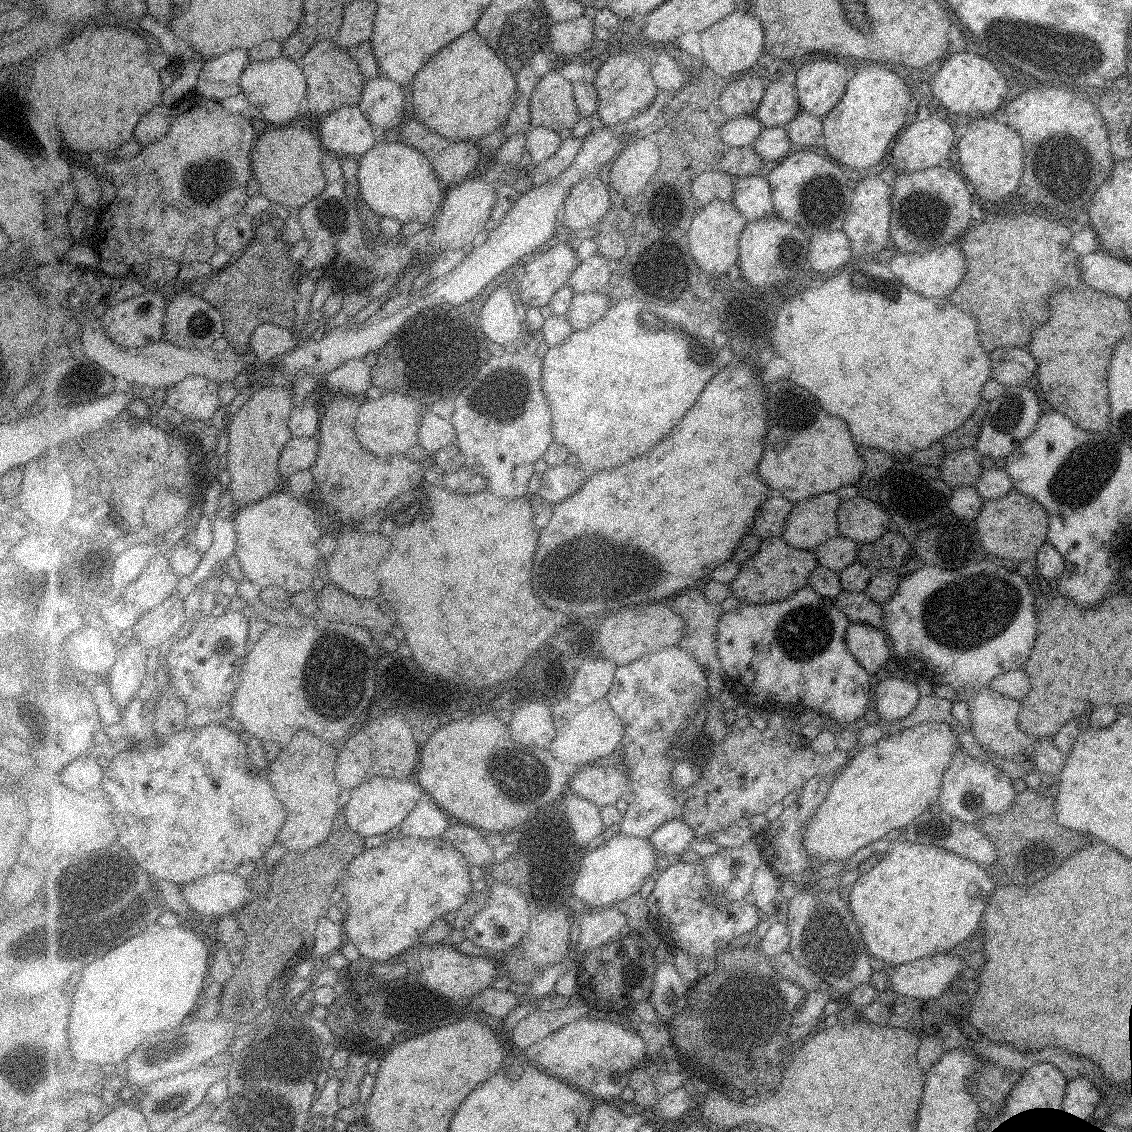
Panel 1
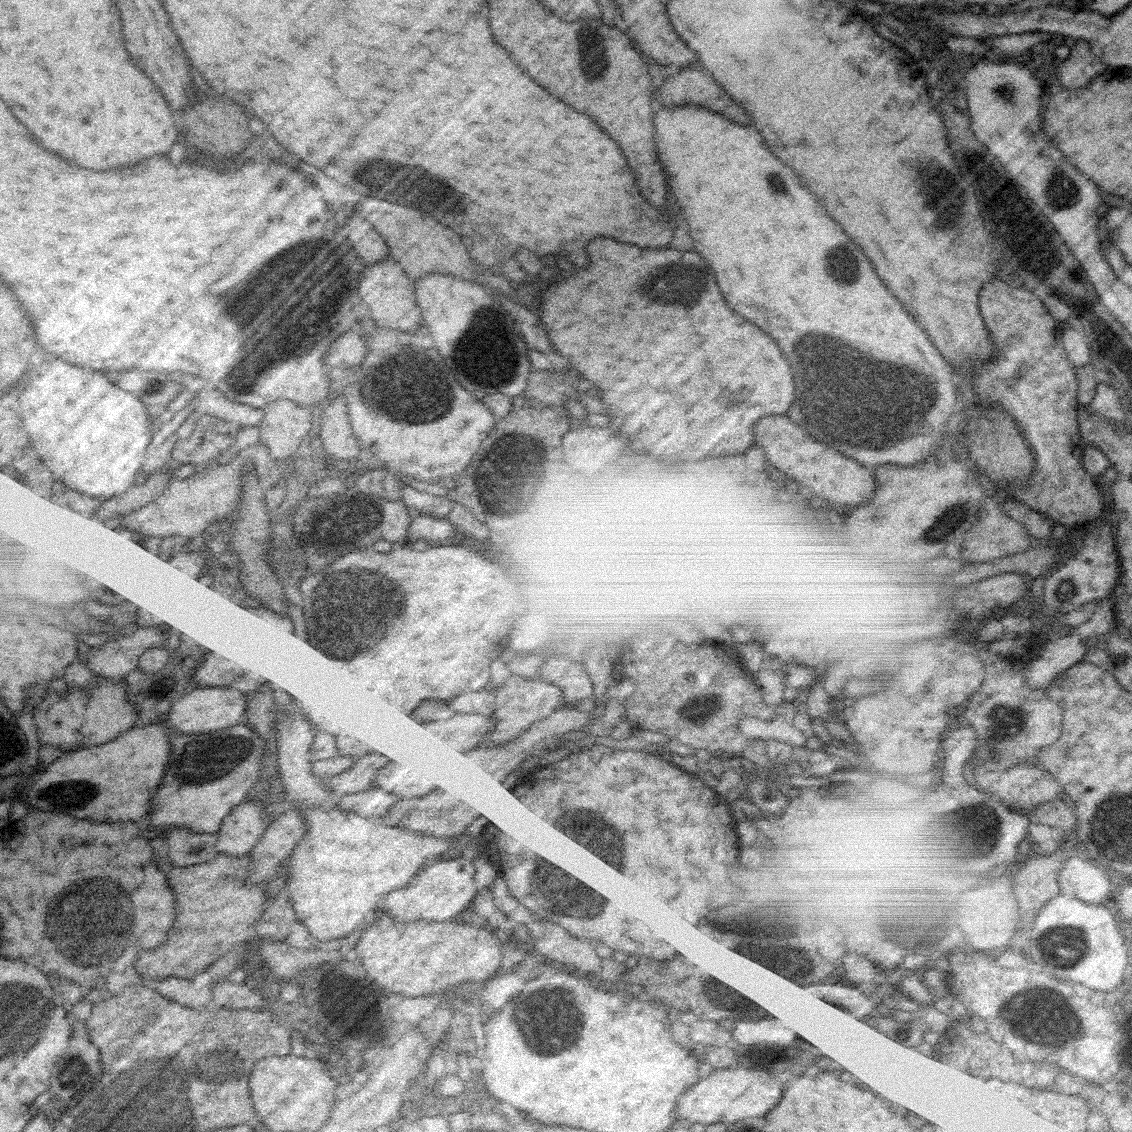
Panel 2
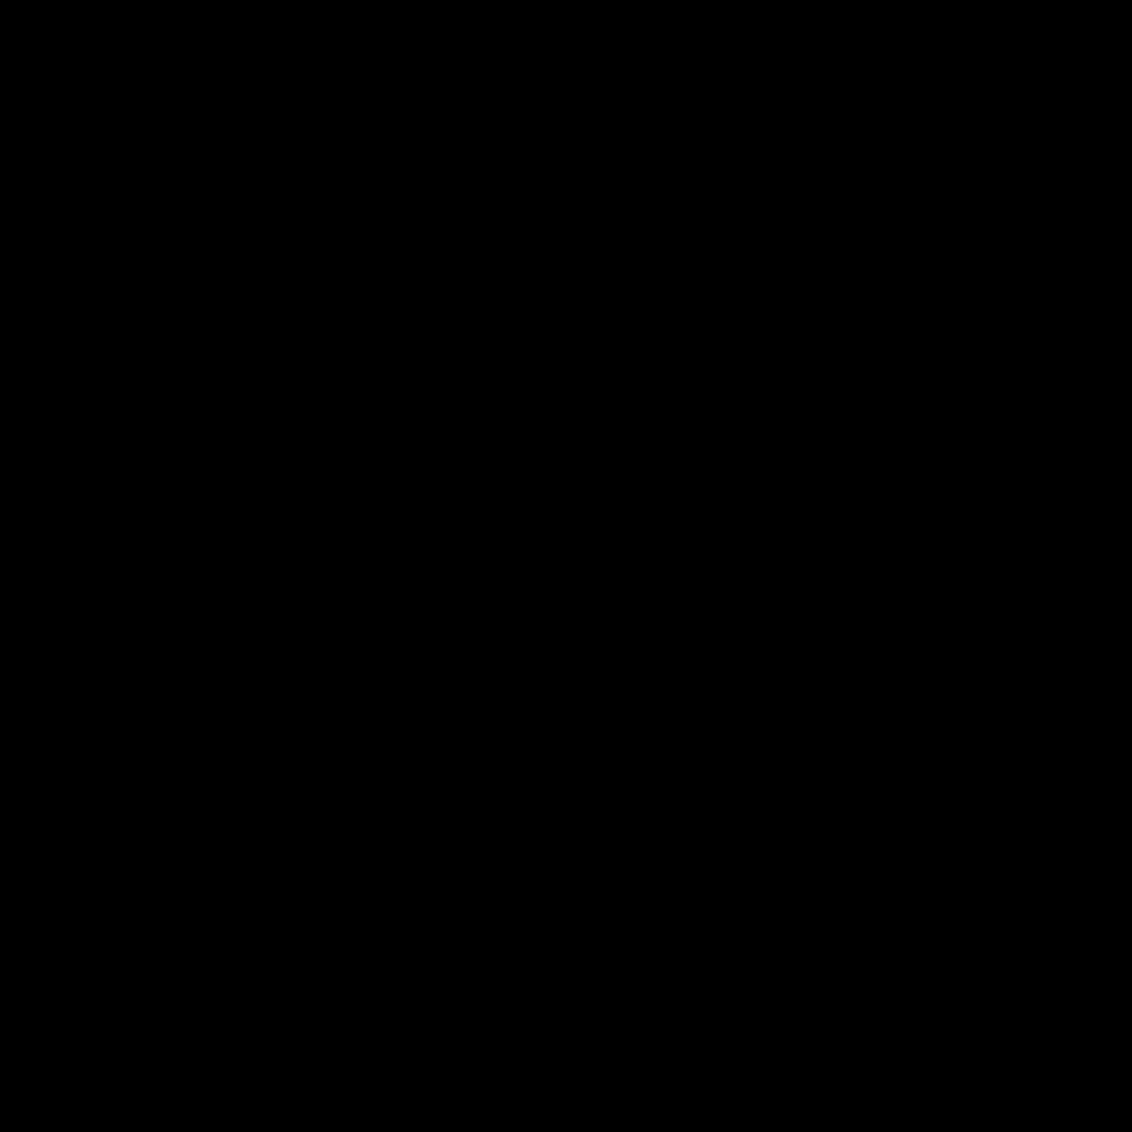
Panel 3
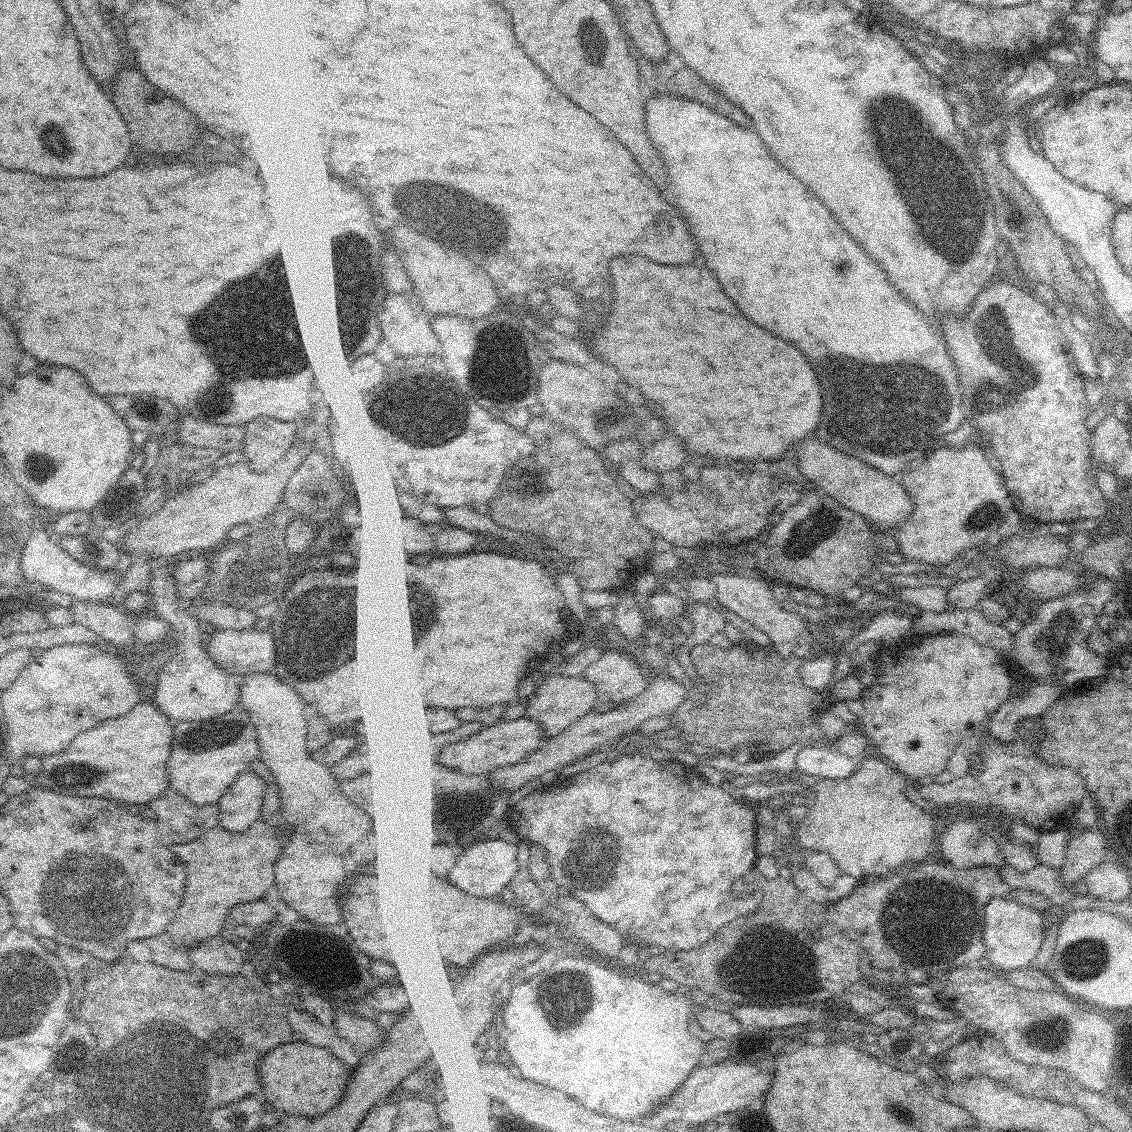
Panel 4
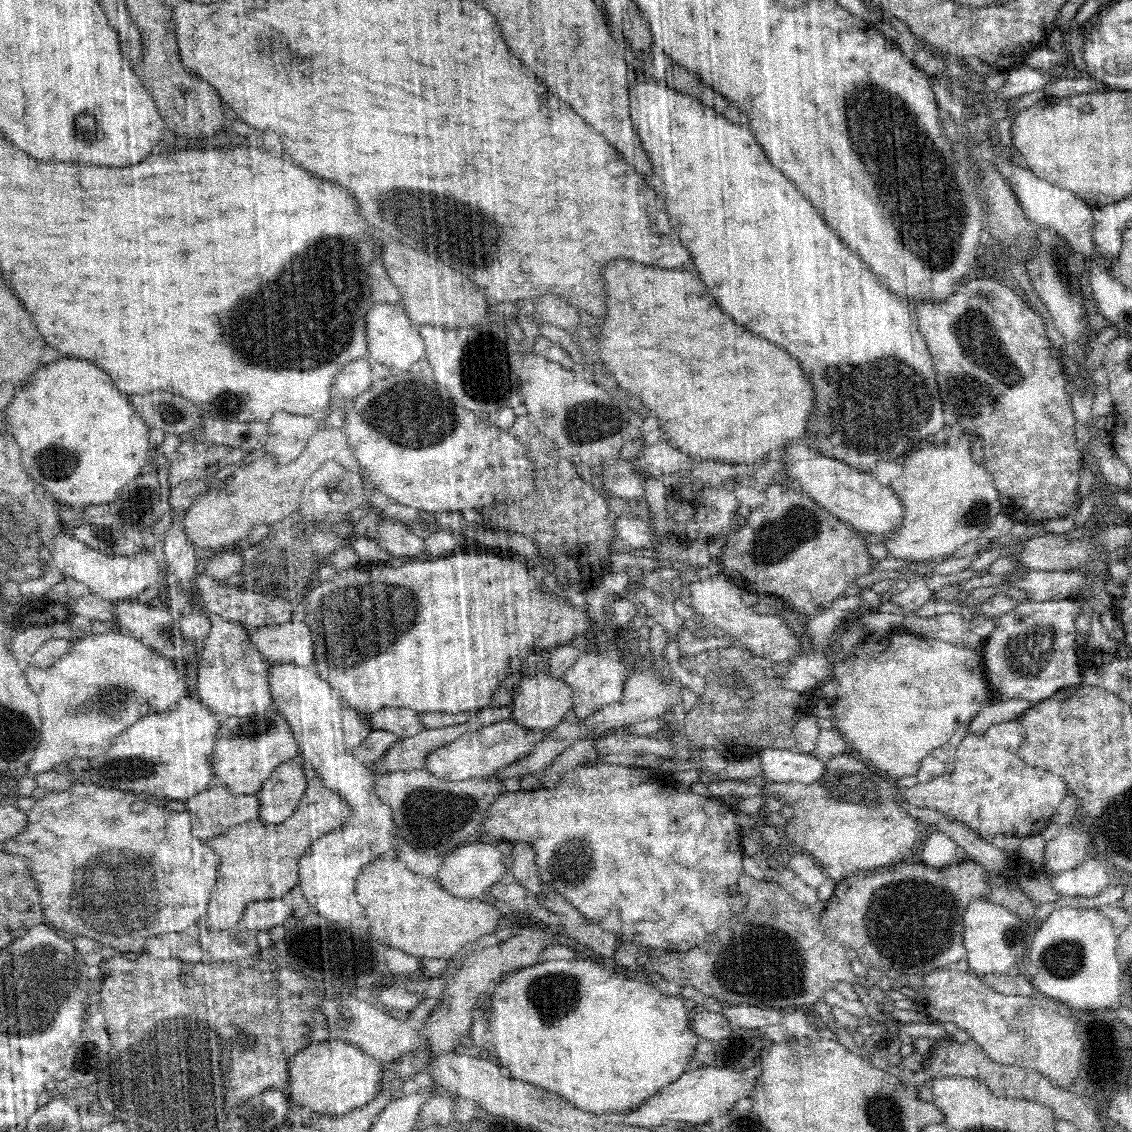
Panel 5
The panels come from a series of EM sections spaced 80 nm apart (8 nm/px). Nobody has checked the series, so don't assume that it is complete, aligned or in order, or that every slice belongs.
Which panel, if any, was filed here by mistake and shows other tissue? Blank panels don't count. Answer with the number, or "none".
1

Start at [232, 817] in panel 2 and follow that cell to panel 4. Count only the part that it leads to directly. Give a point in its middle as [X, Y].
[241, 806]

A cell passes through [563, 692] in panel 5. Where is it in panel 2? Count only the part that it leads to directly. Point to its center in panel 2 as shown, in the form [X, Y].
[520, 703]

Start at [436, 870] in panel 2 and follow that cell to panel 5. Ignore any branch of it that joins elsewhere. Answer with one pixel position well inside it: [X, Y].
[468, 874]

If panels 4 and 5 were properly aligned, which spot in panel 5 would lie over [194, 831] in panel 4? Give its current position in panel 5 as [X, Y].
[224, 826]

